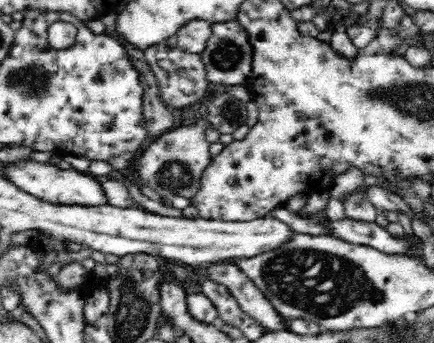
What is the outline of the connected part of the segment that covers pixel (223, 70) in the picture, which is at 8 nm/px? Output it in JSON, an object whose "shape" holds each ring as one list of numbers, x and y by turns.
{"shape":[[236,19,212,25,212,33,206,49,201,53,206,67,207,79,210,82,227,86,246,84,251,77,252,61,254,59,254,47,250,43,250,35]]}

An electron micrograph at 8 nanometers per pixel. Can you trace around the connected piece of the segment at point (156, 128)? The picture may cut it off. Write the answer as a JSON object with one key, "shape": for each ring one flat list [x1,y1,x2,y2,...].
{"shape":[[120,40,127,52,128,59,134,65,136,71,140,75,140,85,143,90,142,105,146,130,148,131,148,143,153,143,160,136,168,131,179,127,182,119,178,117,172,110,163,106,160,101,158,83,154,72,150,72,148,63,144,59,144,51,134,47,132,44]]}

